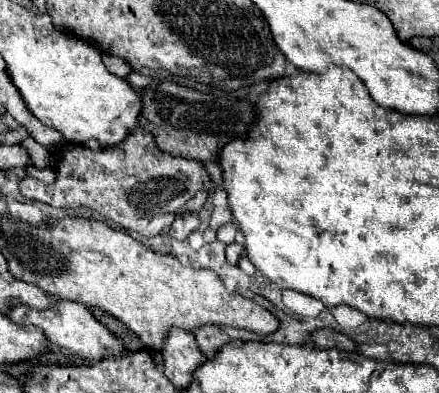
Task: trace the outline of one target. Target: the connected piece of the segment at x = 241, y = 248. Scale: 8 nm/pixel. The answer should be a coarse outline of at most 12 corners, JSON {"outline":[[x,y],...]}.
{"outline":[[235,241],[227,247],[227,261],[237,265],[245,255],[245,243]]}

